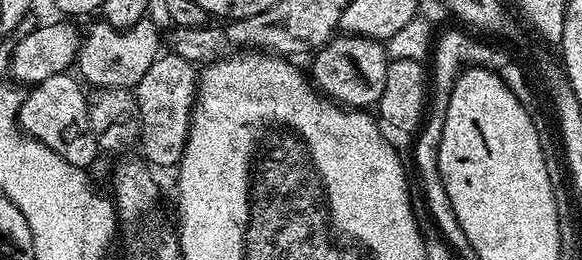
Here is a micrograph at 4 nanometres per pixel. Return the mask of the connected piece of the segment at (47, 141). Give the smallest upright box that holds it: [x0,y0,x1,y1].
[17,71,99,169]

